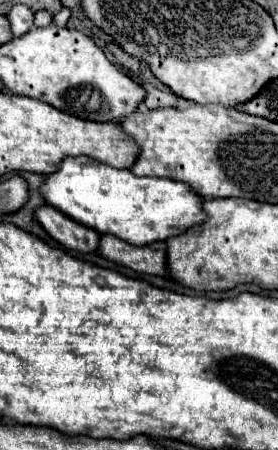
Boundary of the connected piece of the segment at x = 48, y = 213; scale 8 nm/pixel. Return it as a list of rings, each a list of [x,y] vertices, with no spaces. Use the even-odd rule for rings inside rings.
[[[41,206],[35,212],[39,224],[65,248],[69,250],[81,250],[81,252],[97,252],[101,234],[93,228],[87,228],[63,212],[55,210],[53,206]]]

